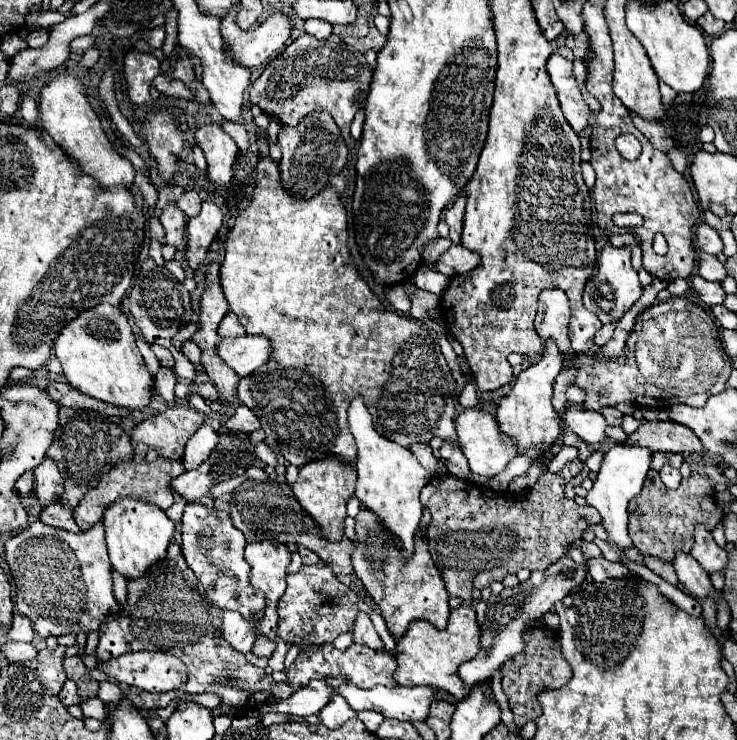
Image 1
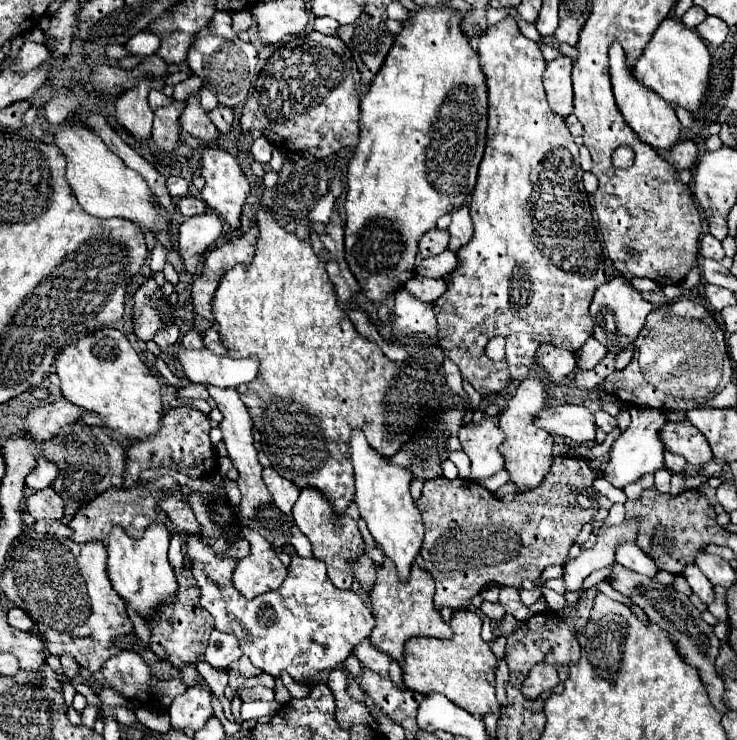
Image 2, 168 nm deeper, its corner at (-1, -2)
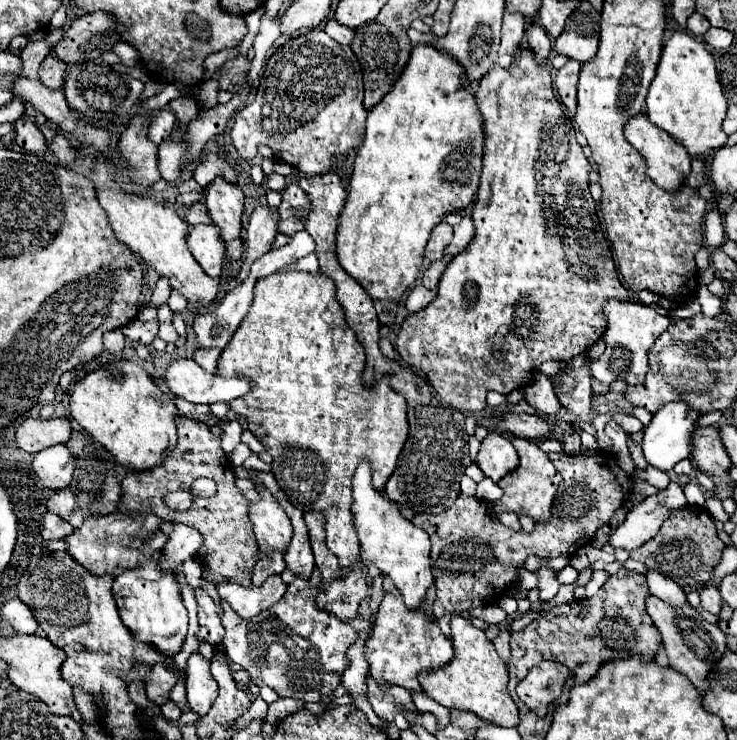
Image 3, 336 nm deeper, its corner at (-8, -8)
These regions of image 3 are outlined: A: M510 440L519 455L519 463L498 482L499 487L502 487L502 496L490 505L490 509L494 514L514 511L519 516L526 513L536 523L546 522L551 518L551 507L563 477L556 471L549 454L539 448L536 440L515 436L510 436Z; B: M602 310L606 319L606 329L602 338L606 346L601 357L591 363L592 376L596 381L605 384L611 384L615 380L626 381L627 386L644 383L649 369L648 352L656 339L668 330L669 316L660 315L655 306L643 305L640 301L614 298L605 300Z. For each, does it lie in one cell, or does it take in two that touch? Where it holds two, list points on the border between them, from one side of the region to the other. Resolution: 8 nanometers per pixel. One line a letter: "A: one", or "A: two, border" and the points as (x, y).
A: one
B: one

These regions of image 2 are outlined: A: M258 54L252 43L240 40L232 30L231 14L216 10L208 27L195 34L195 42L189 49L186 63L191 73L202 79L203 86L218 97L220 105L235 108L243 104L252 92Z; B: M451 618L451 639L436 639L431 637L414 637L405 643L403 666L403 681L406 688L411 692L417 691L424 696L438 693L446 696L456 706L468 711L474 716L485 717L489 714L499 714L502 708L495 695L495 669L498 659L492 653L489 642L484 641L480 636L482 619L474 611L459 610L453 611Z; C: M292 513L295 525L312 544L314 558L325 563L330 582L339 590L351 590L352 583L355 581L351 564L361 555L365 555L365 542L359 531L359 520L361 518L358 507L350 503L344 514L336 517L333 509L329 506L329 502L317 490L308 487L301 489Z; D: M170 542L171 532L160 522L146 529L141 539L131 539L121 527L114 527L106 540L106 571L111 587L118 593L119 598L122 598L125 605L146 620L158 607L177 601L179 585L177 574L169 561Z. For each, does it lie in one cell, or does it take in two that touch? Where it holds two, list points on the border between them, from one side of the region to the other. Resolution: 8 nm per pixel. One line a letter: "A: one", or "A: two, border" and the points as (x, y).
A: one
B: one
C: one
D: one

